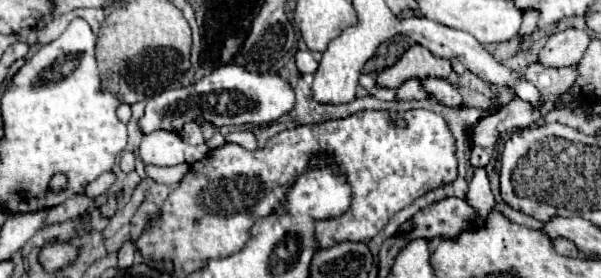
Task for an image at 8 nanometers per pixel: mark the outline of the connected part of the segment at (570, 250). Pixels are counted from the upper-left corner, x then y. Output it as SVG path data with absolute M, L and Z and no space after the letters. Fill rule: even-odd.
M556 238L556 240L554 240L554 248L556 248L556 252L562 254L562 256L568 256L568 258L576 258L576 256L578 256L576 244L570 242L570 240L566 240L566 238Z

